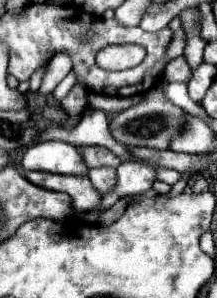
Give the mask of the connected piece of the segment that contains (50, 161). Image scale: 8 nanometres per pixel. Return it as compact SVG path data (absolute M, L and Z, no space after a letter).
M61 141L35 143L25 149L19 169L25 171L45 171L45 173L65 173L65 175L87 175L77 149Z

